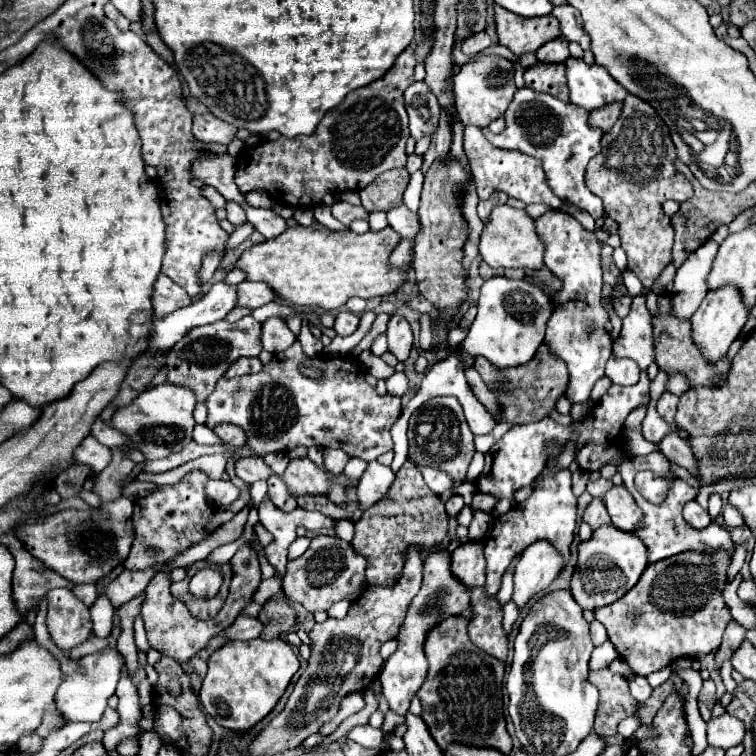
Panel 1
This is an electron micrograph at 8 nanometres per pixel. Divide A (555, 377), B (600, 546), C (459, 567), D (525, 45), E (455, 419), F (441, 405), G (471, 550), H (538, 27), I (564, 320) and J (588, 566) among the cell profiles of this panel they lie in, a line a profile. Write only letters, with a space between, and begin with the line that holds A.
A
B J
C G
D H
E F
I

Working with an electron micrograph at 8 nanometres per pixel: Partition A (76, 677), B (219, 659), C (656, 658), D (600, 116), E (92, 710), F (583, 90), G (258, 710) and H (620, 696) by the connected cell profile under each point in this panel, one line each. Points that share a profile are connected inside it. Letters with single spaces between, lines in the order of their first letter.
A E
B G
C
D
F
H

